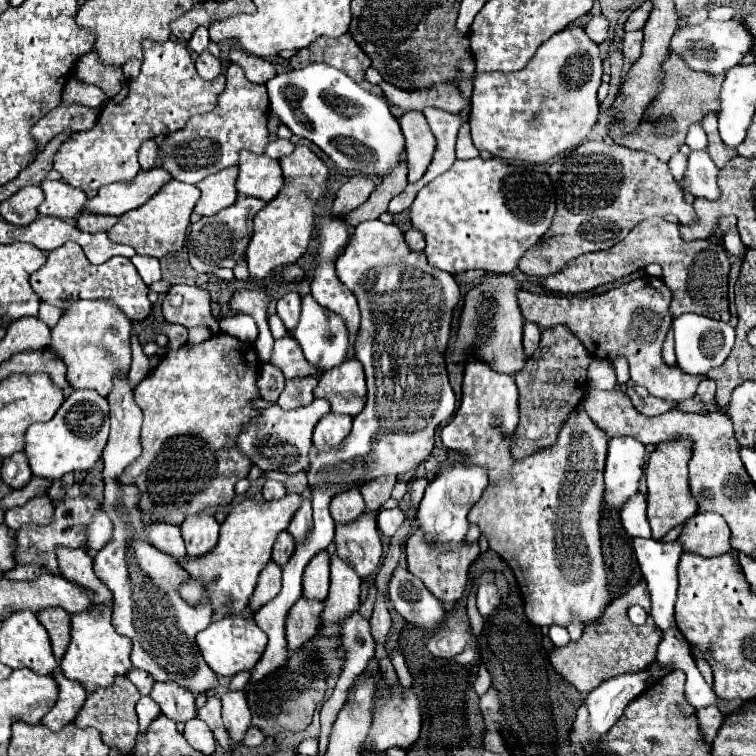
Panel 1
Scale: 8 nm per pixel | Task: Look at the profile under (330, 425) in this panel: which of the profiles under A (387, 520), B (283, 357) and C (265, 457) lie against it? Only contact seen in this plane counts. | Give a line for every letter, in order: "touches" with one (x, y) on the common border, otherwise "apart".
A: apart
B: apart
C: touches (314, 427)

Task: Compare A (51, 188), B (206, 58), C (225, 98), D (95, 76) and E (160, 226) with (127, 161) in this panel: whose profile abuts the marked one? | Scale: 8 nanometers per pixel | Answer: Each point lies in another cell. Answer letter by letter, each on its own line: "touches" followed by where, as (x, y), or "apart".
A: touches (76, 187)
B: touches (201, 76)
C: touches (202, 113)
D: touches (118, 91)
E: apart

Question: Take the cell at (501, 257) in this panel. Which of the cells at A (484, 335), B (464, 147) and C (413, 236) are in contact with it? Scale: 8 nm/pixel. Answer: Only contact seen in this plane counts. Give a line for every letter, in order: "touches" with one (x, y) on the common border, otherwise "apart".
A: touches (500, 274)
B: touches (467, 158)
C: touches (423, 234)

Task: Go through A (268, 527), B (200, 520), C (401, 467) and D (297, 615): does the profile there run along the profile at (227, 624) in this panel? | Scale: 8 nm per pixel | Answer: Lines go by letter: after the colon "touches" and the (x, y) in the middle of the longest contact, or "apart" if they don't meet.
A: touches (227, 614)
B: apart
C: touches (266, 643)
D: apart

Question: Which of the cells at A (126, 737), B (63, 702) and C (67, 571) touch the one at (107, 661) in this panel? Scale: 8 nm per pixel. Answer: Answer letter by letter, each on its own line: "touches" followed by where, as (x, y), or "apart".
A: touches (109, 686)
B: touches (73, 680)
C: touches (103, 603)

